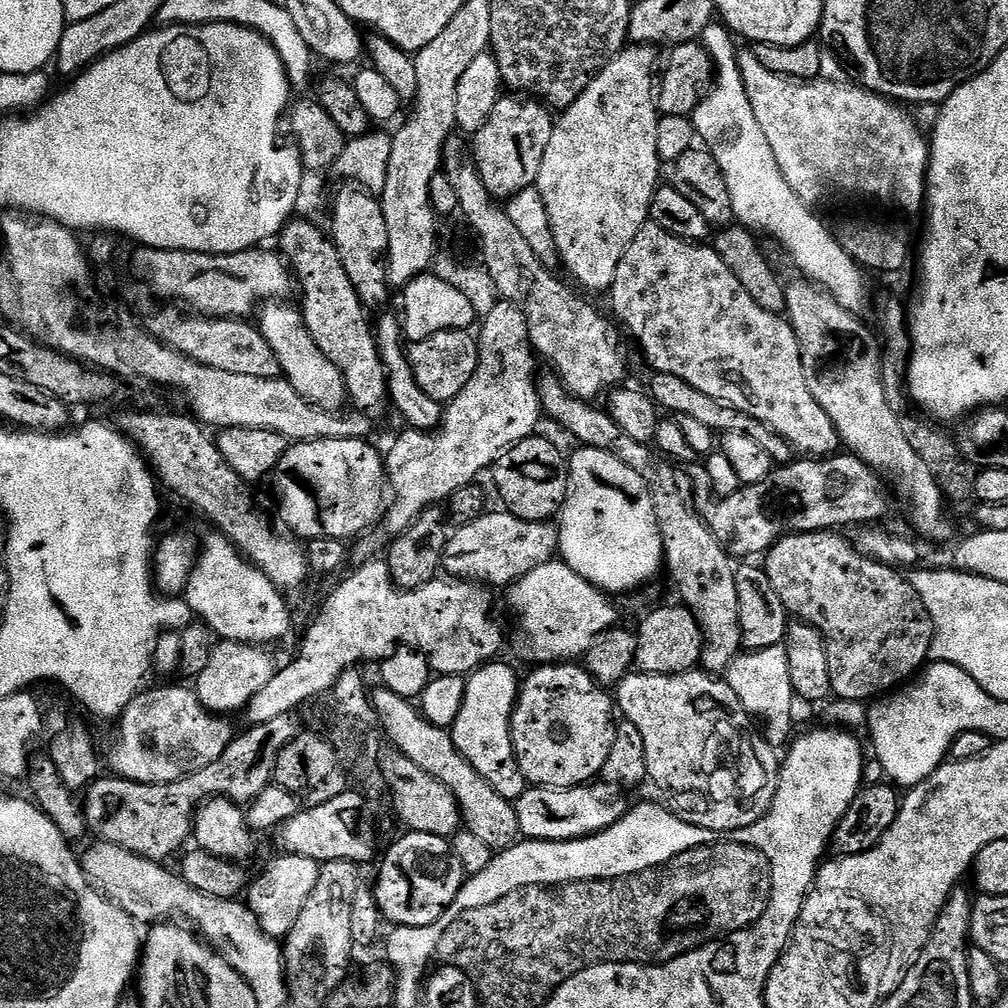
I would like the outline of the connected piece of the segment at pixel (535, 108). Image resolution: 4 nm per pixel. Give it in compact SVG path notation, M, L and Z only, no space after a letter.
M516 94L505 95L494 110L490 110L486 126L474 133L470 147L478 174L493 198L511 198L535 185L538 170L542 170L542 157L546 155L553 123L553 113L541 101Z

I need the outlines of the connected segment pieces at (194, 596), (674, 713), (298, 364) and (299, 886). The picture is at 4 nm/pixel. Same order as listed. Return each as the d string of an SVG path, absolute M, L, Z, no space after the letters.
M212 534L204 540L204 553L199 553L192 577L188 583L186 603L193 613L196 612L201 621L212 629L220 640L233 640L239 644L255 644L257 646L272 646L275 640L280 640L292 628L292 616L288 613L285 593L266 578L262 569L248 563L240 551L234 547L227 537Z
M639 670L633 671L624 677L614 689L614 700L624 711L623 719L638 728L642 734L642 741L645 747L645 760L648 767L647 779L656 783L666 795L672 799L670 803L671 811L675 812L681 820L685 820L688 824L693 824L699 828L706 830L714 830L715 832L733 832L734 830L742 830L746 826L750 826L754 822L758 822L763 816L768 815L772 799L776 793L776 781L778 779L778 760L775 760L773 753L770 751L763 735L759 731L752 729L754 725L753 717L749 716L738 702L738 698L734 694L734 690L730 690L727 679L717 678L715 675L709 674L703 670L693 670L691 672L679 672L676 676L650 676Z
M268 302L259 309L258 327L260 333L270 342L270 350L280 363L283 379L294 386L294 390L302 398L306 398L310 404L325 410L340 410L348 400L348 387L344 385L342 374L322 350L318 350L318 342L310 338L310 330L306 330L304 317L288 305L288 302Z
M282 854L278 858L253 884L251 881L247 885L246 903L267 936L284 938L294 922L298 922L298 914L302 914L306 898L310 898L314 886L318 886L321 865L305 856Z

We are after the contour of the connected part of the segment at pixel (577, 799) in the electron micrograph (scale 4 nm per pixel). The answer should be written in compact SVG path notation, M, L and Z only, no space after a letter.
M596 786L579 788L525 787L515 800L521 837L530 840L583 840L615 824L626 811L620 800L608 800L608 796Z

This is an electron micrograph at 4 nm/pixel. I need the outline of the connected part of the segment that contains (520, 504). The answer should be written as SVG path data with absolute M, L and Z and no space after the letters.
M541 434L526 437L508 451L491 469L490 476L496 479L500 500L513 516L523 520L551 521L564 507L568 493L568 460L556 444L551 444Z

